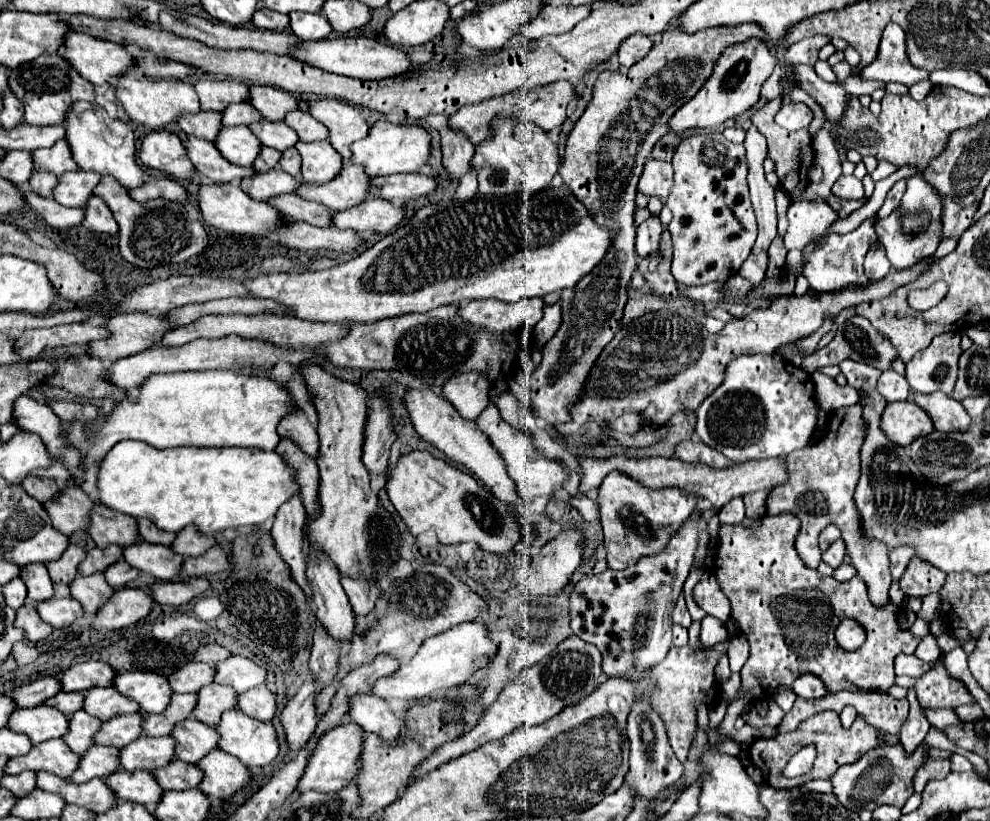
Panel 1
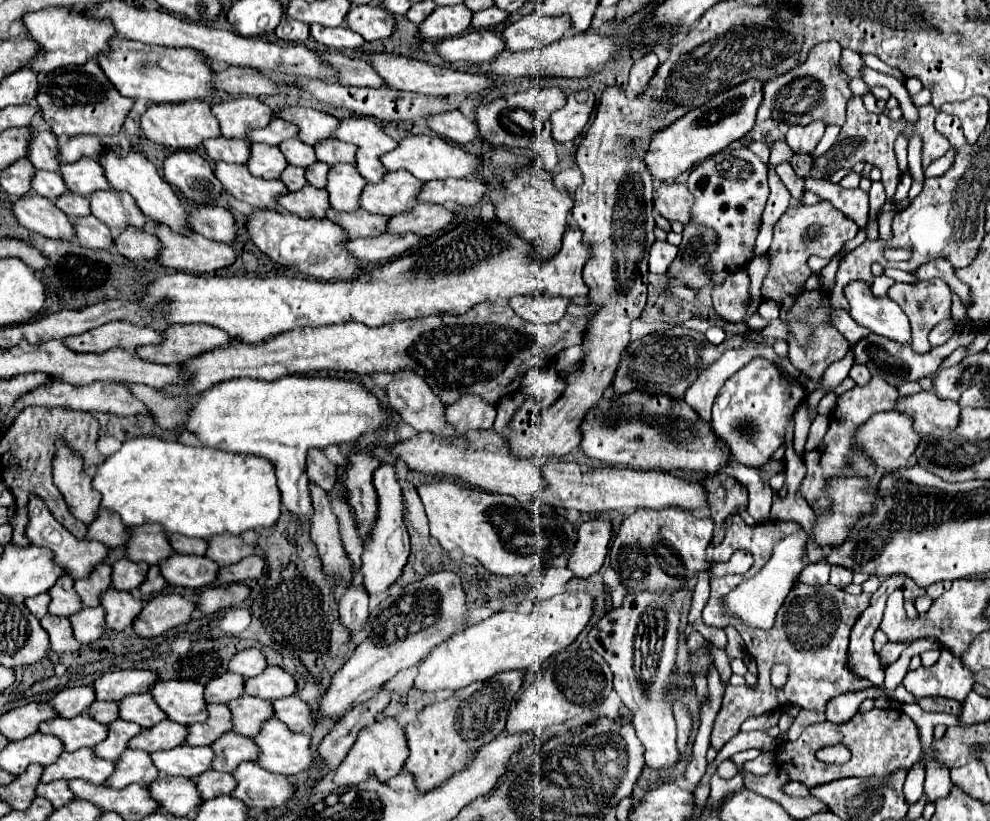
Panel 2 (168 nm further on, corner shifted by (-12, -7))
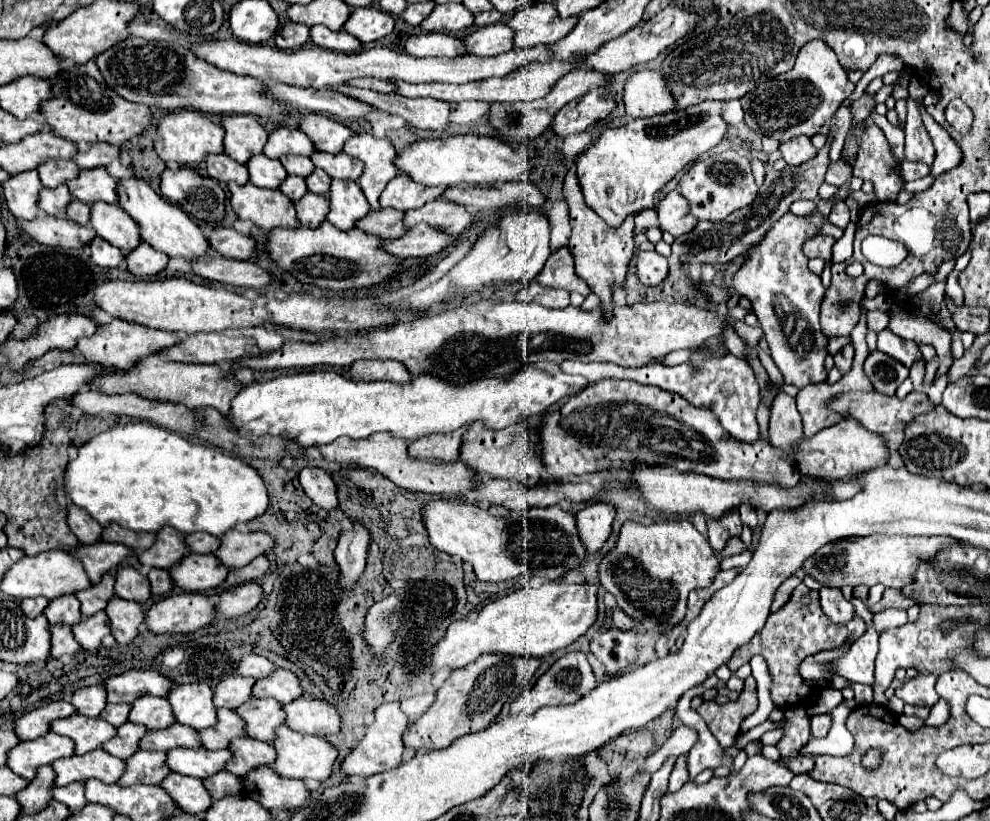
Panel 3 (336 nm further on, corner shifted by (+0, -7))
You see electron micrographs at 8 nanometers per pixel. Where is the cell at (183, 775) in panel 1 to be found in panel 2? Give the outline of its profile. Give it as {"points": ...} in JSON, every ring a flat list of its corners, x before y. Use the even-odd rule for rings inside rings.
{"points":[[208,770,208,772,204,772,204,774,196,780,196,786,198,786,202,798,208,800,208,798,216,798,216,796,230,794,230,792,236,788,236,780,234,780,232,774]]}

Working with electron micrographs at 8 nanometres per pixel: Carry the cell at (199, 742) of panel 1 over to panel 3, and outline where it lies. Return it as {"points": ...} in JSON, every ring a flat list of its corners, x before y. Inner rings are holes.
{"points":[[236,738,230,742,230,752,234,758,230,758,224,766,224,770,246,776,256,766,268,766,276,758,274,748,268,742,260,742,254,738]]}

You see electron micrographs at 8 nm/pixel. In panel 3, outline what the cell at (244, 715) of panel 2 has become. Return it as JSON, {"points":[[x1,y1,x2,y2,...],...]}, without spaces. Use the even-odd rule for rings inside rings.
{"points":[[250,698,242,706,238,706,236,712,244,720,246,736,256,738,256,740,272,742,274,728,280,726,280,724,284,724,282,704,278,704,272,698,264,698,264,700]]}

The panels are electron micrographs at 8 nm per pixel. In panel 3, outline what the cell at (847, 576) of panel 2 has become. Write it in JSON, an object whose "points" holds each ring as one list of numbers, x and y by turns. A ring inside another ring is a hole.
{"points":[[822,586,820,588,820,604,824,608,824,612,838,624,848,622,854,616,852,604,842,596,840,588,830,588,830,586]]}

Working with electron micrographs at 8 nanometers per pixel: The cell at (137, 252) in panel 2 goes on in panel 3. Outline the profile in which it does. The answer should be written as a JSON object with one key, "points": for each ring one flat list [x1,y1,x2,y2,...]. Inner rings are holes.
{"points":[[140,242,140,248,134,248,132,252,124,254,126,266,134,276,146,278,146,276,156,276,158,272,164,270,168,256,164,258,164,252,158,252,150,248,150,244]]}

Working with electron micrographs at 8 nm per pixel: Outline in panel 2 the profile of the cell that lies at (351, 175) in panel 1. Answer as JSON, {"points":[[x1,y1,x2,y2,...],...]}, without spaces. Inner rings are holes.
{"points":[[388,172,380,184,368,184,360,196,360,204,366,212,394,216,410,212,416,206,416,198,424,182,416,180,410,172]]}

